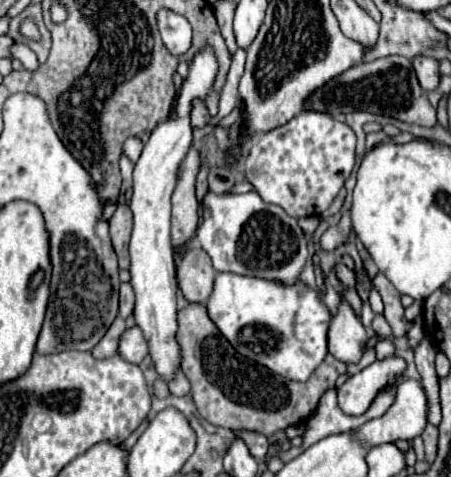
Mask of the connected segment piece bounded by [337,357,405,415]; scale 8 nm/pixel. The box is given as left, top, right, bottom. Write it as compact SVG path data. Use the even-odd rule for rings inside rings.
M389 357L383 361L375 361L373 365L365 367L361 373L349 377L337 389L337 403L345 415L363 415L375 395L399 381L399 375L405 371L405 361L401 357Z

